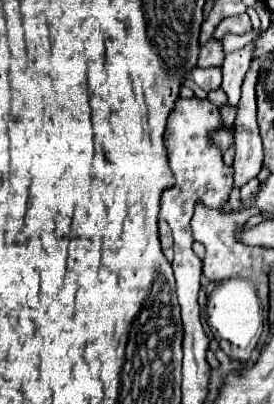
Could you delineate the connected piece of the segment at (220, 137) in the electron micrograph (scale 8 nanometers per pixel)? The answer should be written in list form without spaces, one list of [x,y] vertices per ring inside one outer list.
[[[232,125],[231,131],[227,131],[227,129],[223,127],[223,129],[221,129],[221,131],[219,131],[217,135],[215,135],[215,139],[213,139],[213,141],[215,141],[215,143],[217,143],[219,147],[221,147],[221,149],[227,149],[227,147],[229,147],[229,145],[232,145],[234,142],[234,134],[234,125]]]

